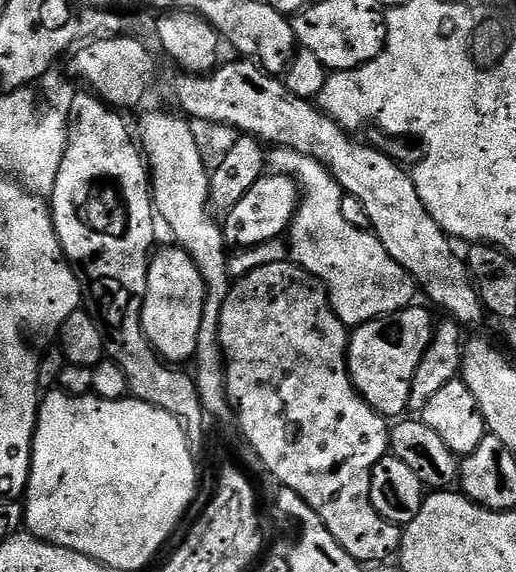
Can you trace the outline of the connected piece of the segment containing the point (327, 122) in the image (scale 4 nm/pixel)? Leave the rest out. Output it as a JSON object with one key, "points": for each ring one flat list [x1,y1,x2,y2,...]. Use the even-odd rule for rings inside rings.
{"points":[[235,60,228,62,221,70,208,74,205,78,199,78,196,72,180,72,173,78,164,82,164,94,177,106,177,111,183,112,189,119,201,118,212,122,233,126,240,131,241,135,259,138,265,144,275,144,280,148,297,150,300,154,309,154,324,163,326,169,334,175,336,182,344,189,345,194,353,194,358,200,362,200,362,206,366,208,366,214,374,231,376,238,380,241,379,249,383,251,393,263,401,266,403,273,416,283,421,291,428,293,428,298,433,302,433,307,441,306,449,319,455,319,460,324,466,322,480,322,486,318,486,311,480,291,477,290,475,282,472,281,471,273,466,265,465,259,456,255,453,239,445,234,444,229,436,223,434,216,422,204,422,196,418,196,418,188,411,173,403,170,394,159,372,146,363,146,355,142,353,135,344,127,338,125,320,109,319,105,313,104,307,98,294,96,290,88,275,74,269,74,263,66,251,60]]}

